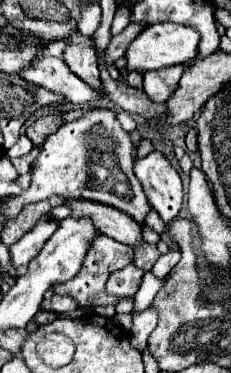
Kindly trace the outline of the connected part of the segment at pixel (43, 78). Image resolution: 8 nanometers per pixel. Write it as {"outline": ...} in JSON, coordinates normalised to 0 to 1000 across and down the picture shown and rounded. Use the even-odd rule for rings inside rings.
{"outline":[[[190,147],[190,153],[156,158],[130,180],[113,180],[87,196],[87,206],[165,233],[251,244],[329,282],[381,282],[381,276],[450,260],[442,239],[416,244],[416,239],[381,233],[381,223],[338,212],[338,201],[320,201],[303,190],[303,180],[277,169],[268,153],[251,158],[251,153]]]}

